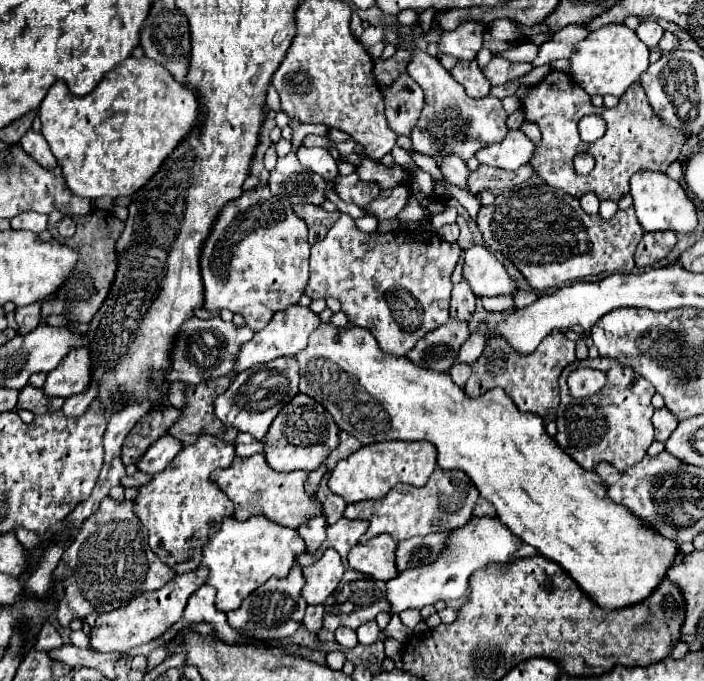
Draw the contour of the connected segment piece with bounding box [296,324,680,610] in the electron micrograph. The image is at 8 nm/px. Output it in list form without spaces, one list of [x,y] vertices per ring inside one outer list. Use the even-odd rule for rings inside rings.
[[[320,324],[308,338],[308,346],[296,354],[298,358],[298,364],[300,364],[300,392],[312,396],[314,400],[318,400],[334,418],[334,422],[338,424],[340,430],[346,430],[350,432],[352,436],[356,436],[362,444],[372,444],[372,442],[382,442],[382,440],[428,440],[436,446],[438,450],[438,466],[442,470],[462,470],[472,482],[474,486],[478,488],[480,496],[486,498],[488,502],[494,504],[496,508],[496,514],[498,514],[498,520],[508,526],[508,530],[518,536],[524,544],[530,544],[534,546],[544,558],[560,564],[566,574],[572,576],[572,580],[576,584],[580,584],[580,588],[586,592],[586,596],[590,596],[600,608],[606,608],[606,610],[618,610],[618,608],[626,608],[630,604],[640,604],[646,596],[650,596],[650,592],[654,592],[654,588],[658,588],[658,584],[666,578],[666,572],[668,568],[672,568],[676,564],[676,558],[680,556],[680,544],[676,544],[674,540],[668,540],[664,538],[662,534],[654,532],[652,528],[646,526],[646,522],[640,522],[638,516],[634,516],[626,506],[618,506],[616,502],[610,500],[608,492],[606,492],[606,486],[602,484],[600,476],[596,472],[588,472],[584,470],[580,464],[576,464],[558,444],[556,440],[552,440],[546,430],[544,430],[544,420],[538,416],[538,414],[530,414],[530,412],[520,412],[514,402],[506,396],[504,390],[500,388],[494,388],[494,390],[488,390],[486,394],[478,396],[478,398],[468,398],[464,394],[464,390],[460,386],[456,386],[450,376],[446,372],[434,372],[434,370],[424,370],[424,368],[418,368],[416,364],[412,364],[408,358],[404,356],[390,356],[390,354],[384,354],[380,352],[374,336],[368,332],[368,330],[362,330],[358,326],[348,326],[348,328],[336,328],[332,324]]]

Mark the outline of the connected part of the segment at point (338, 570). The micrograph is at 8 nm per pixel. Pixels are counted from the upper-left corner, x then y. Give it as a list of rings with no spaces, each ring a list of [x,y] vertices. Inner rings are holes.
[[[328,548],[318,562],[302,568],[306,584],[302,588],[302,596],[308,604],[324,604],[326,598],[334,592],[344,574],[344,564],[340,554],[334,548]]]

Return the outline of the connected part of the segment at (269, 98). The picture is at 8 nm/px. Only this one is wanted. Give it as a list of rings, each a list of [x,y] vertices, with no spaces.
[[[272,84],[269,85],[266,92],[266,105],[269,107],[269,109],[274,110],[276,113],[283,112],[280,106],[279,94]]]

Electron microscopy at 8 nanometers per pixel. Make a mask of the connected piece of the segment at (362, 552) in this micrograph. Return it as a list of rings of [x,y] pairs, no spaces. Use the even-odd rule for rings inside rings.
[[[380,534],[368,540],[364,546],[354,546],[348,554],[348,566],[364,572],[376,580],[388,582],[398,574],[396,568],[396,542],[392,536]]]

